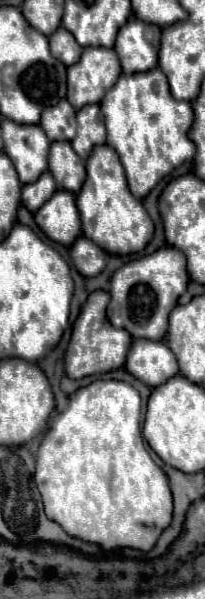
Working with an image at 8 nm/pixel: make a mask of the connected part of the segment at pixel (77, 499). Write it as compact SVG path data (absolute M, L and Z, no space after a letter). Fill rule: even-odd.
M94 381L80 387L72 397L64 413L50 425L36 453L36 473L34 481L42 495L44 511L54 519L68 535L98 543L106 549L132 547L140 551L150 551L162 529L170 525L172 519L172 493L168 487L166 473L152 461L144 447L140 433L140 395L124 381Z

